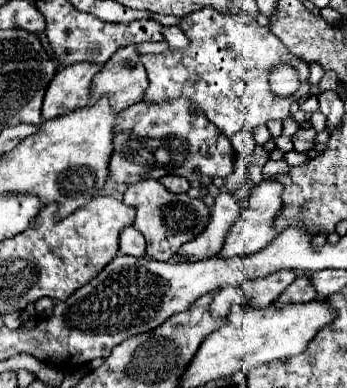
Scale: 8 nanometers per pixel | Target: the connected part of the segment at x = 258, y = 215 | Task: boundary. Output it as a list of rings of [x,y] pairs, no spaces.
[[[262,180],[260,184],[256,184],[252,194],[250,194],[248,210],[244,210],[238,216],[238,220],[232,224],[230,234],[228,234],[228,238],[224,242],[224,248],[222,248],[222,252],[218,256],[232,258],[232,256],[250,256],[250,254],[260,252],[276,236],[274,218],[278,216],[280,210],[282,210],[282,184],[276,182],[276,180],[270,180],[270,182]]]

